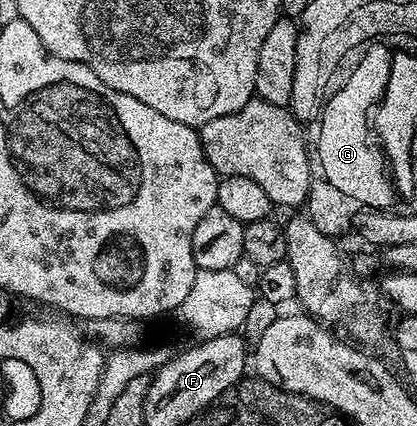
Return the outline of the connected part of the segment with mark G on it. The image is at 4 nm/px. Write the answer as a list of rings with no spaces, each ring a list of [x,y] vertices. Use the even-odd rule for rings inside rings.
[[[373,46],[373,50],[362,60],[357,73],[350,79],[349,85],[345,89],[338,86],[327,97],[317,123],[316,162],[322,165],[322,177],[327,178],[332,188],[344,196],[352,196],[359,207],[371,210],[389,210],[395,205],[393,202],[396,199],[394,180],[390,176],[390,167],[386,165],[386,156],[372,133],[372,115],[386,91],[389,62],[390,56],[386,50]]]

